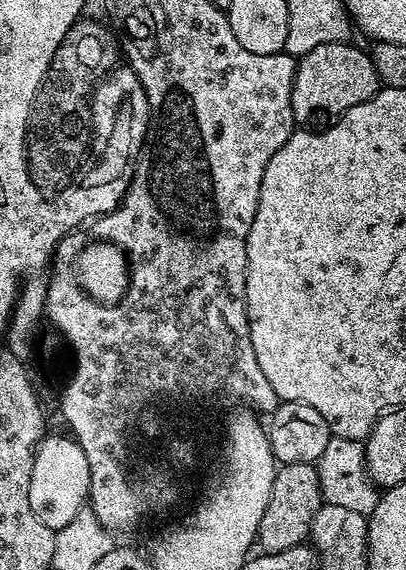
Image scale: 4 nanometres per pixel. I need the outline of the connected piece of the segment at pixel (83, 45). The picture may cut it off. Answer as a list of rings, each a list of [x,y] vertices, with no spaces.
[[[80,17],[79,21],[73,24],[73,28],[69,28],[57,52],[53,52],[53,60],[49,60],[49,68],[37,88],[37,96],[33,100],[33,108],[27,125],[27,171],[35,187],[48,200],[65,189],[78,172],[84,159],[88,157],[92,134],[92,94],[99,80],[110,74],[121,62],[121,42],[113,33],[112,27],[102,26],[101,23],[94,22],[93,19],[87,17]]]

